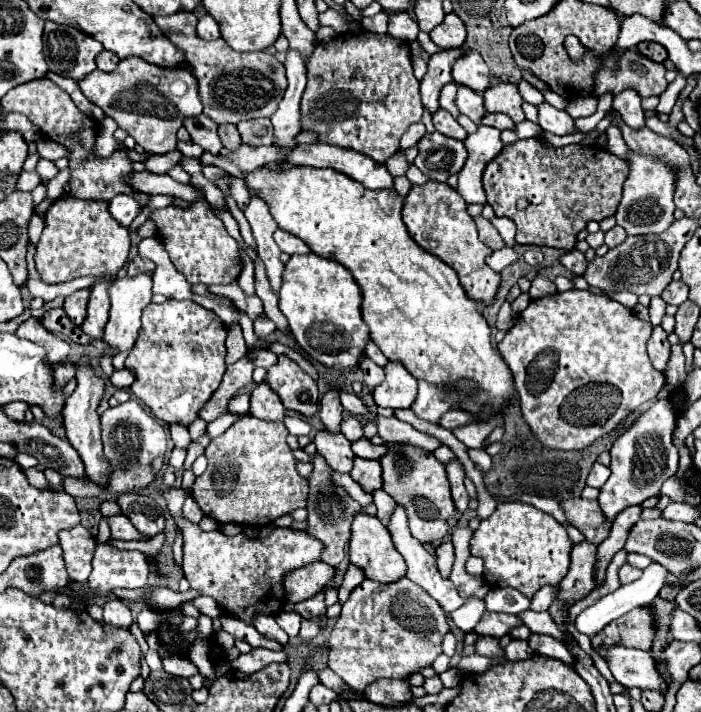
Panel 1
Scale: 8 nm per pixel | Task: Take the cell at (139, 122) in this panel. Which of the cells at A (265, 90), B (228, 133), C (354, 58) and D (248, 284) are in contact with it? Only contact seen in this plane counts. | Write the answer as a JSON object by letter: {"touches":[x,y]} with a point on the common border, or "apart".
{"A":{"touches":[198,89]},"B":"apart","C":"apart","D":"apart"}

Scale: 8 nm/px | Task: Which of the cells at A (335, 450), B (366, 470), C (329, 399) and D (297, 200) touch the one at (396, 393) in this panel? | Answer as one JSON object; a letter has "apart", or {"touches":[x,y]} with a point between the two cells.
{"A":"apart","B":"apart","C":"apart","D":{"touches":[405,367]}}

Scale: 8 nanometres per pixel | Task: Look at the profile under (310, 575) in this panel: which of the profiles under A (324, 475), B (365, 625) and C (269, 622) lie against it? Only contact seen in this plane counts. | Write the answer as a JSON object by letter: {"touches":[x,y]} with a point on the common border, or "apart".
{"A":{"touches":[328,564]},"B":"apart","C":"apart"}

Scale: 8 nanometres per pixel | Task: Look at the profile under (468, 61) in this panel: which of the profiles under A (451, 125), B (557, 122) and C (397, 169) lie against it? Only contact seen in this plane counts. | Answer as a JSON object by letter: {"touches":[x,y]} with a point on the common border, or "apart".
{"A":"apart","B":"apart","C":"apart"}

